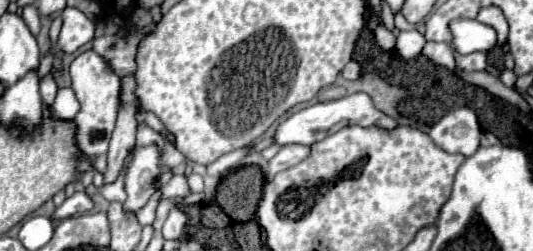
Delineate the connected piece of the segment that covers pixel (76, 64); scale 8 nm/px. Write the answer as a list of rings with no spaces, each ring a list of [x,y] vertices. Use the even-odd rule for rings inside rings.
[[[85,51],[71,63],[71,81],[73,81],[73,91],[77,95],[77,101],[81,103],[81,109],[75,117],[77,147],[83,155],[87,155],[93,161],[97,171],[105,173],[107,147],[109,147],[109,139],[117,119],[119,77],[115,75],[115,71],[109,67],[109,63],[103,57],[99,57],[95,51]]]

